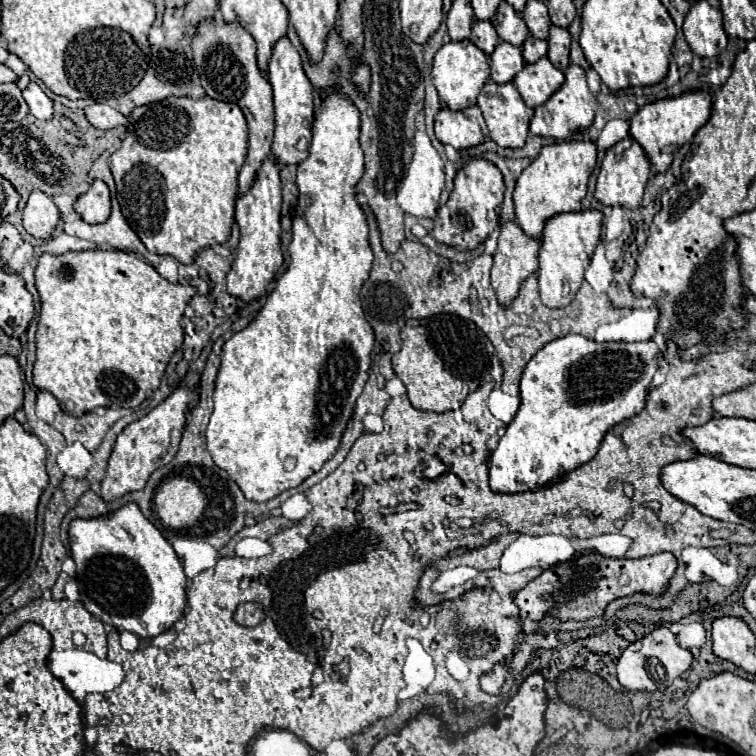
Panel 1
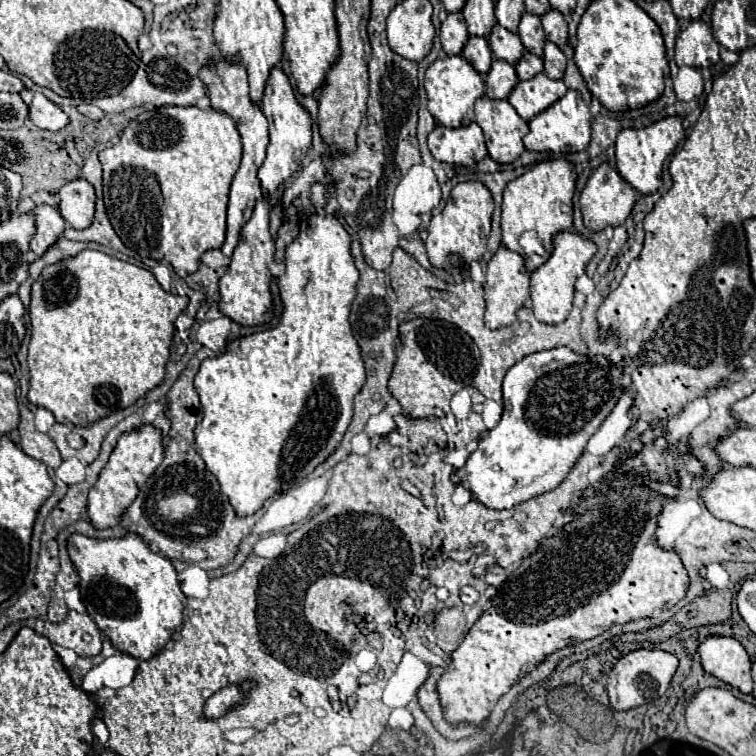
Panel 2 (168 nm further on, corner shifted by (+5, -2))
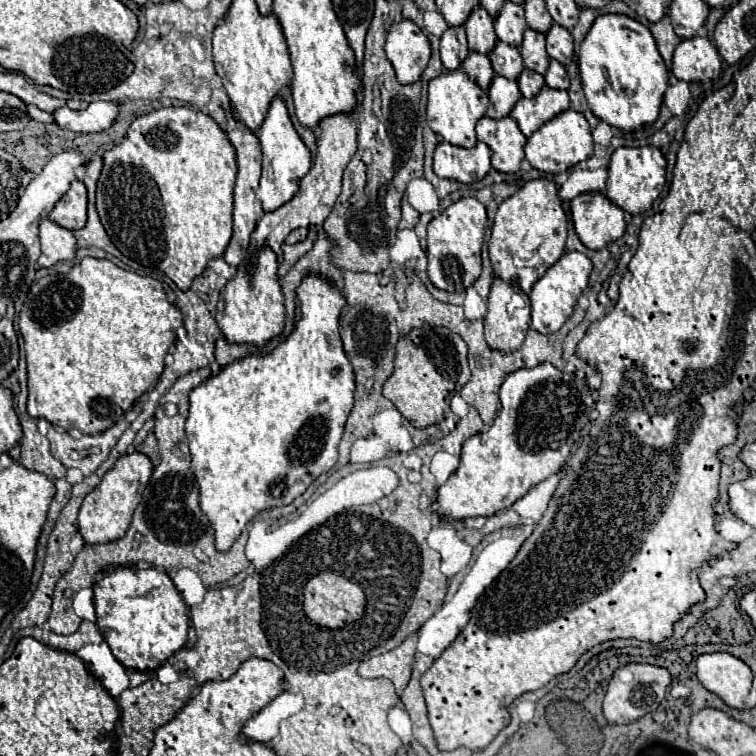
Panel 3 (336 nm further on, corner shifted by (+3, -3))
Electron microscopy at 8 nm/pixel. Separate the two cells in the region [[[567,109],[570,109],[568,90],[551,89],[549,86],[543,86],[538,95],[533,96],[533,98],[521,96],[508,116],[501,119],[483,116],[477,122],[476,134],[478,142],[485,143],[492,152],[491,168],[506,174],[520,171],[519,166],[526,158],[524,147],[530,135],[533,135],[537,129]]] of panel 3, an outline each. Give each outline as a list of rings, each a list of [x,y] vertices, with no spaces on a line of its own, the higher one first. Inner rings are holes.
[[[543,86],[533,98],[521,96],[508,116],[517,123],[521,133],[529,138],[537,129],[567,109],[570,109],[568,90]]]
[[[483,116],[477,122],[478,142],[483,142],[492,152],[491,168],[501,173],[513,174],[520,171],[519,166],[526,158],[524,147],[528,138],[521,133],[517,123],[506,116],[491,119]]]

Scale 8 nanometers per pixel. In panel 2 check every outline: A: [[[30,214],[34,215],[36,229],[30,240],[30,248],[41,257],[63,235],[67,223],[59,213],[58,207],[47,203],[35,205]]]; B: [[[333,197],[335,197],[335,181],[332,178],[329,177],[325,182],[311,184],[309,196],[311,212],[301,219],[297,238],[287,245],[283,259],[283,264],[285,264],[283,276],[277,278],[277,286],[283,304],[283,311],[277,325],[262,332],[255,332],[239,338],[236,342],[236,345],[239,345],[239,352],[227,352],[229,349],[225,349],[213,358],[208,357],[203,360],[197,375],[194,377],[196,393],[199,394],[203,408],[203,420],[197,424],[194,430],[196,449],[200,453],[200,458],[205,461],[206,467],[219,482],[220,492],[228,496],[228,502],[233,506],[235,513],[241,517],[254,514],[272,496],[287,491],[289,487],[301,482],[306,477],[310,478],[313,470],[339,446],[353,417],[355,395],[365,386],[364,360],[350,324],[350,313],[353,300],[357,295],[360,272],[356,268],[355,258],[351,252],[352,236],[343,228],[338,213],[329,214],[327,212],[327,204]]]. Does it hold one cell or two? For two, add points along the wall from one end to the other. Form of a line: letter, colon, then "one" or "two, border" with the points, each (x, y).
A: one
B: one

